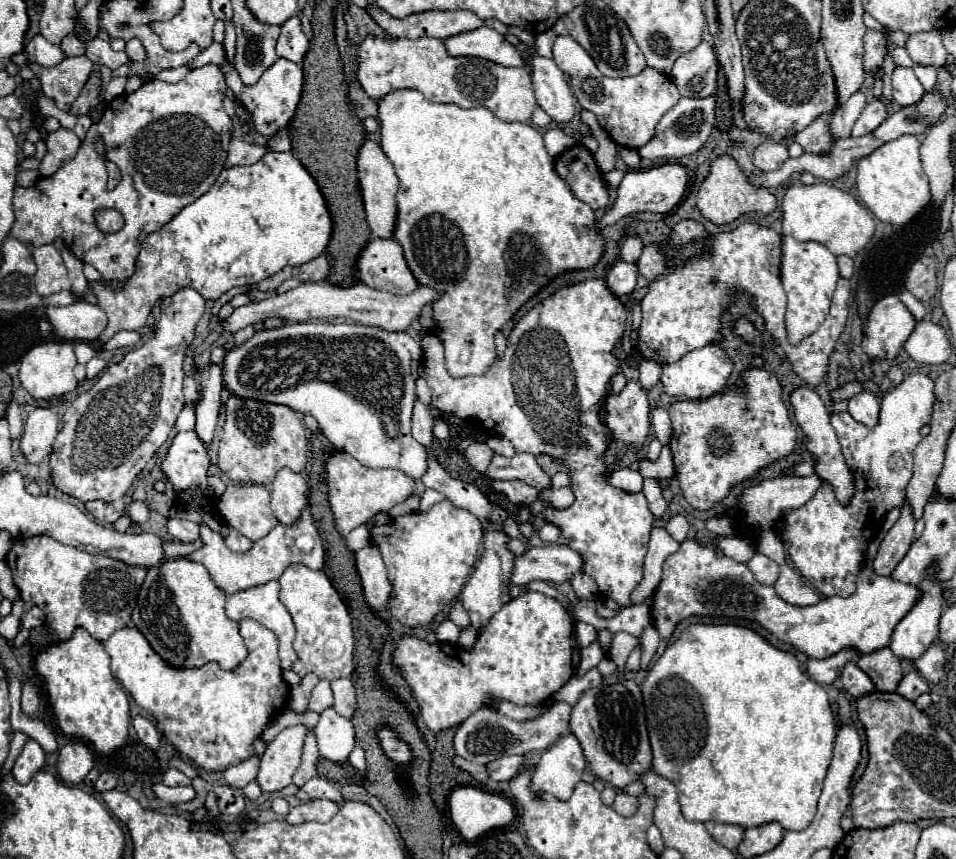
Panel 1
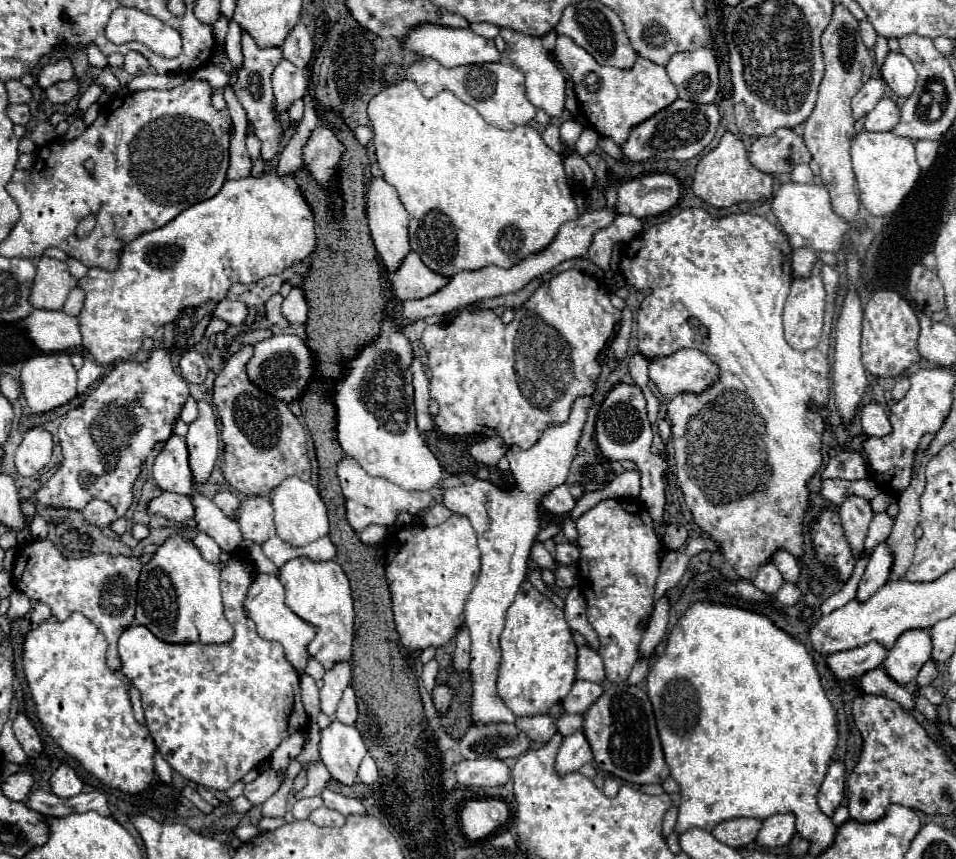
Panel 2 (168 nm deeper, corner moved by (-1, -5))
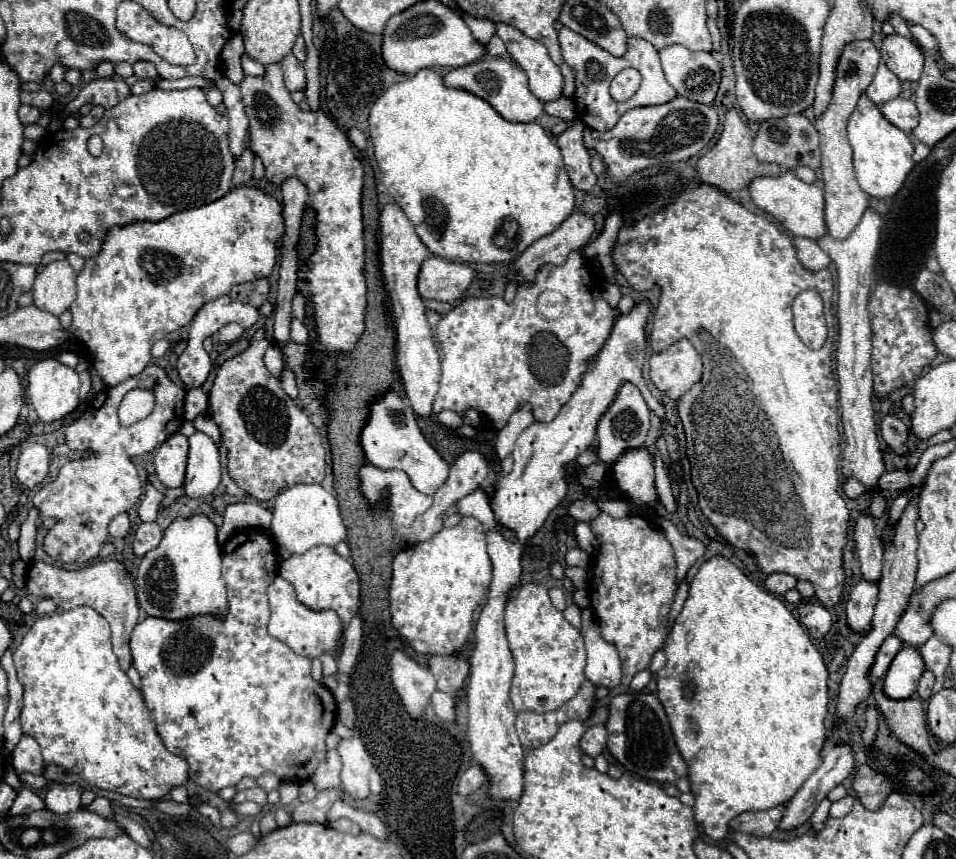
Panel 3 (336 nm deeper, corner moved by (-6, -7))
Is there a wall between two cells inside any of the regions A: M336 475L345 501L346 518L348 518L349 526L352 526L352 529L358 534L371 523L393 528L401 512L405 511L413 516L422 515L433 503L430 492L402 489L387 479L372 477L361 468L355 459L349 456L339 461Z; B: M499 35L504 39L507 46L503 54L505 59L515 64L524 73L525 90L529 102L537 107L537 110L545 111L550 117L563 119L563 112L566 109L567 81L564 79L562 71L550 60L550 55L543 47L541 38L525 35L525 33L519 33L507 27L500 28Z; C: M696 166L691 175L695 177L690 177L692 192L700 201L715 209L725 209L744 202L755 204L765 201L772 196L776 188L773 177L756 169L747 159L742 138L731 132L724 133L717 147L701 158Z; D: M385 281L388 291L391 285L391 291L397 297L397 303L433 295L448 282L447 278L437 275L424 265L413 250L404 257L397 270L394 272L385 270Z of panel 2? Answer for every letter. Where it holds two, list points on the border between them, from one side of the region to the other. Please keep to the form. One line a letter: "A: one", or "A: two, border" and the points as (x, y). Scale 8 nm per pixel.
A: one
B: one
C: one
D: one

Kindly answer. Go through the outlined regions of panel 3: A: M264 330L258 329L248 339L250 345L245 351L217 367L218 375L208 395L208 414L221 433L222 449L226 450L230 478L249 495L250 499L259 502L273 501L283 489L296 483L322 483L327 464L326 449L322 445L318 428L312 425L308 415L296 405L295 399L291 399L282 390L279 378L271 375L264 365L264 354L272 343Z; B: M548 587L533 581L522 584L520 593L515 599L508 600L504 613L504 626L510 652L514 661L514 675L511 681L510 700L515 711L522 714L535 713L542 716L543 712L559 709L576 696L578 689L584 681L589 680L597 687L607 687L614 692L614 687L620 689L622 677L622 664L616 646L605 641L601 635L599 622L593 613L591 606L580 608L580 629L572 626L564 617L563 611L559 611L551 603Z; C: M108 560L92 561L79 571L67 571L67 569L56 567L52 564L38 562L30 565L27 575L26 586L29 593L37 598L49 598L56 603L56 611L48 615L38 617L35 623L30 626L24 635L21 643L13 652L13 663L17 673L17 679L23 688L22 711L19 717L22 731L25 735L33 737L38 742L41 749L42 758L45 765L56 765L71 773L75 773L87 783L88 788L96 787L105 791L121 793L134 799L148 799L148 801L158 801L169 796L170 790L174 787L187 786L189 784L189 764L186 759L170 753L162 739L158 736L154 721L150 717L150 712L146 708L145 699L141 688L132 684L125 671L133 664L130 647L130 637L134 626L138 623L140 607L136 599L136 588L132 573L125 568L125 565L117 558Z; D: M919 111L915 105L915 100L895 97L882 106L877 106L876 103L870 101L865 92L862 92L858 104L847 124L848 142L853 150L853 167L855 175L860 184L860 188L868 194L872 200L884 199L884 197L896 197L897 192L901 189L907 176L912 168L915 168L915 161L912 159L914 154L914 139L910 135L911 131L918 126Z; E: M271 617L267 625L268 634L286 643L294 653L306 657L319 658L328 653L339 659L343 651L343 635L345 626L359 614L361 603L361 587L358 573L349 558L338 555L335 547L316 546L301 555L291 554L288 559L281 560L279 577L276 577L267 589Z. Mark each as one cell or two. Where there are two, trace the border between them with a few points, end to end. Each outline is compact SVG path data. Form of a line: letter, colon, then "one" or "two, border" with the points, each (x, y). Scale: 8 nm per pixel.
A: one
B: two, border (579, 629), (586, 656), (584, 676), (587, 679)
C: two, border (57, 607), (68, 610), (86, 604), (96, 610), (109, 625), (111, 646), (124, 672)
D: two, border (879, 106), (879, 110), (888, 120), (909, 133)
E: two, border (279, 577), (285, 578), (294, 587), (300, 602), (315, 610), (332, 609), (344, 626)

